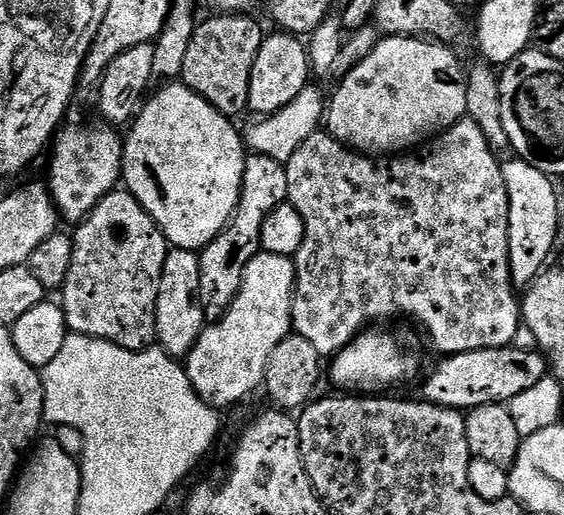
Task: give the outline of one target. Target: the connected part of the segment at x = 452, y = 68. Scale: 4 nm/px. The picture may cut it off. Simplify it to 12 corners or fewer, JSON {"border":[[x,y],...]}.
{"border":[[389,36],[346,73],[326,131],[406,153],[464,119],[455,50]]}

